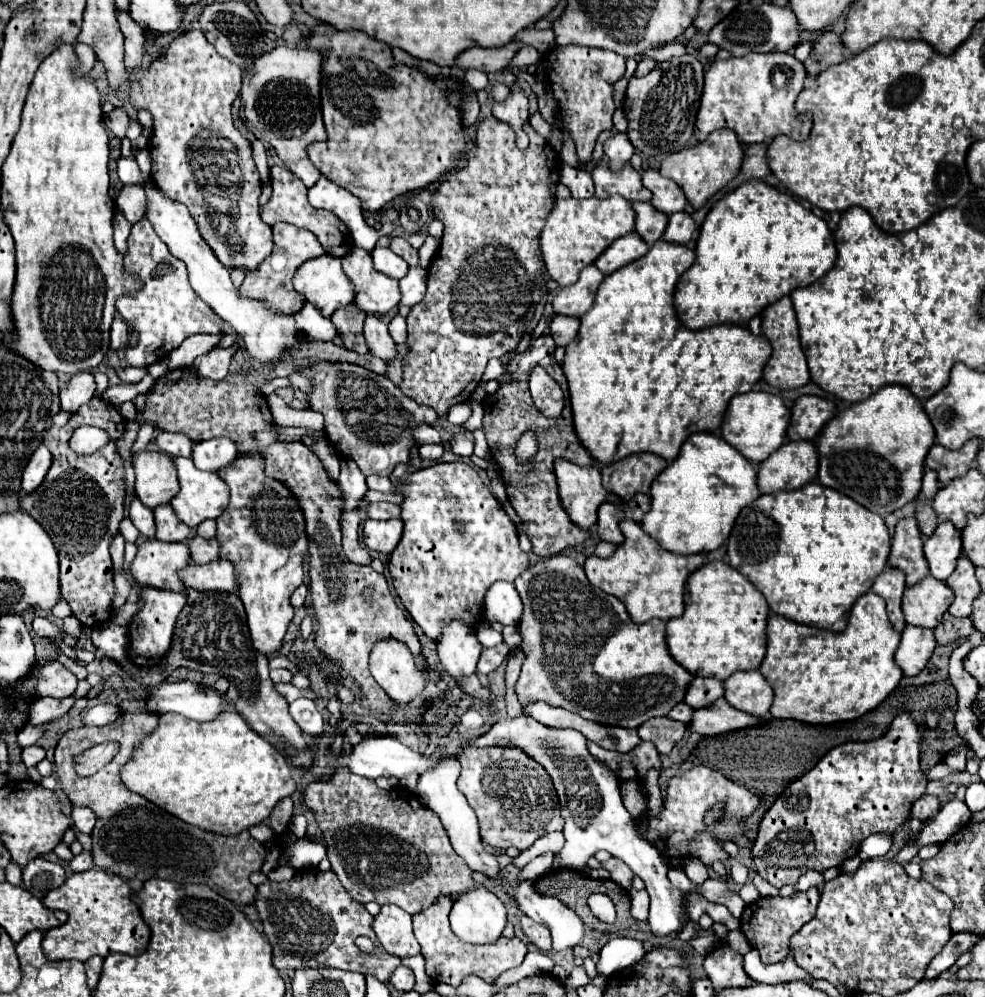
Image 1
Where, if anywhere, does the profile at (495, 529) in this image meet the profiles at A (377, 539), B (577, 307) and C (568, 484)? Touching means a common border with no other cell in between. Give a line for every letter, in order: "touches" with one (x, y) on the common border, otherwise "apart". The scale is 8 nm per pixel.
A: touches (400, 536)
B: apart
C: apart

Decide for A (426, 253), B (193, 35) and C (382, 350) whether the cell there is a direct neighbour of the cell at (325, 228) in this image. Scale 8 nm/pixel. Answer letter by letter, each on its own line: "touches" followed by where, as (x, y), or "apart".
A: apart
B: touches (263, 220)
C: apart

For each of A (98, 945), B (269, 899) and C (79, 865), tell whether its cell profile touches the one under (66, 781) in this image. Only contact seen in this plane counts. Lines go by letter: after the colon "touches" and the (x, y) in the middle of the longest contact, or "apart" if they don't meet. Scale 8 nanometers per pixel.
A: touches (111, 873)
B: touches (255, 895)
C: touches (92, 859)

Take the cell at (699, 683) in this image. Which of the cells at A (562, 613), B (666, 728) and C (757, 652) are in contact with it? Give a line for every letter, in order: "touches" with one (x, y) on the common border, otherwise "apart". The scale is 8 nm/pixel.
A: touches (686, 688)
B: apart
C: touches (709, 676)

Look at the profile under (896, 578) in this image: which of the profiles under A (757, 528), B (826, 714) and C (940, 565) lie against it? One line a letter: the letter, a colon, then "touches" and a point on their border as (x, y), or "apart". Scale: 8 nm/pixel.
A: touches (877, 577)
B: touches (886, 610)
C: apart

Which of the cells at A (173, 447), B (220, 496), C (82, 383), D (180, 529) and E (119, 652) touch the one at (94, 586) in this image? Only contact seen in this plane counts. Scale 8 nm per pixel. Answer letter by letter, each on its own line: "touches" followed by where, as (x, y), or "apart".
A: apart
B: apart
C: touches (82, 404)
D: apart
E: touches (101, 625)

